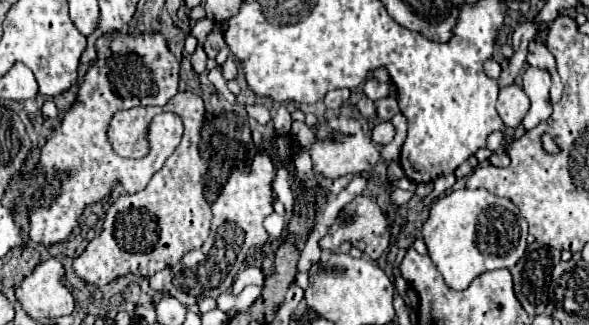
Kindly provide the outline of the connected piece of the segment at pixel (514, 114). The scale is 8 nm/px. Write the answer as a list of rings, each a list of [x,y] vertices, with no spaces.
[[[508,85],[508,87],[500,89],[496,109],[498,109],[498,115],[504,121],[504,125],[510,129],[516,129],[530,109],[530,99],[522,91],[522,87]]]

